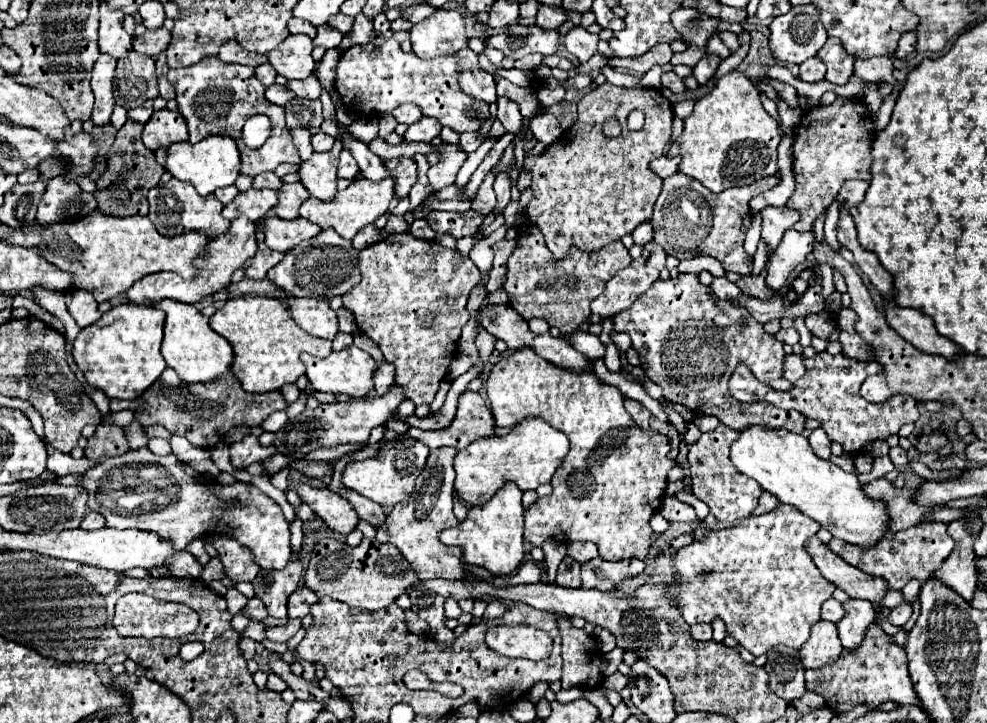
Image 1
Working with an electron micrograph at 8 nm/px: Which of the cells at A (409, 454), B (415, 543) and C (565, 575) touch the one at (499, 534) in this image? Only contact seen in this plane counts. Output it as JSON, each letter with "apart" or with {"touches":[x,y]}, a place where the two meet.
{"A":"apart","B":{"touches":[449,544]},"C":"apart"}

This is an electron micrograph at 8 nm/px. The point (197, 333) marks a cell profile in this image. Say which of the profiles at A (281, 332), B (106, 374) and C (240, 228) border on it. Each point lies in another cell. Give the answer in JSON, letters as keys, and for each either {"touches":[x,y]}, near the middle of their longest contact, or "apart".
{"A":{"touches":[225,339]},"B":{"touches":[163,334]},"C":{"touches":[173,300]}}

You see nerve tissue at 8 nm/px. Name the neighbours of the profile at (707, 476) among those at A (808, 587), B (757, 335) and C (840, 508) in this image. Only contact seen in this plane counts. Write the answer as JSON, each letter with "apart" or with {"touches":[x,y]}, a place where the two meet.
{"A":{"touches":[742,519]},"B":{"touches":[730,427]},"C":{"touches":[736,467]}}

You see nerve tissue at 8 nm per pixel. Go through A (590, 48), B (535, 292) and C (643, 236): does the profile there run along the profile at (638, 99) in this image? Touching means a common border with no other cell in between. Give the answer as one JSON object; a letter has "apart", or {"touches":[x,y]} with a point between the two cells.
{"A":"apart","B":{"touches":[570,247]},"C":{"touches":[639,224]}}

